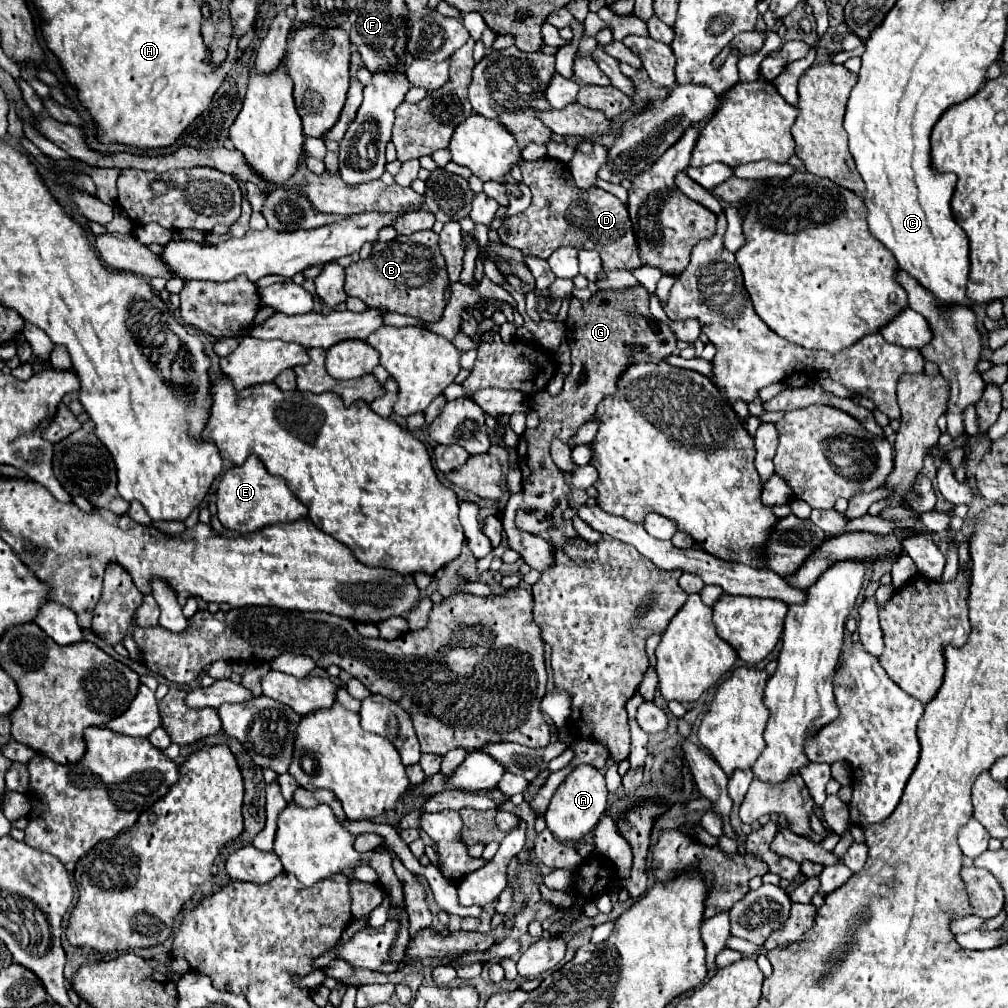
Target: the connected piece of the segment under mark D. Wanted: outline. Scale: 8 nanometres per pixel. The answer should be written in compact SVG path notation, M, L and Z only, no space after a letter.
M543 158L535 162L521 164L523 182L529 186L533 200L529 208L511 216L497 230L503 244L523 250L527 256L537 256L547 260L559 246L573 246L577 250L597 250L603 260L603 268L615 270L635 270L641 268L639 246L635 244L635 232L627 214L627 206L613 194L601 188L589 188L583 192L575 188L571 172L565 162L555 158Z

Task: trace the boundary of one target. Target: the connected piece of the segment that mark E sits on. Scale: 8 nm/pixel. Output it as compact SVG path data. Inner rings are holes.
M251 454L245 464L233 466L223 472L223 478L216 489L217 516L221 524L229 530L237 530L241 534L255 532L263 526L277 522L293 522L307 516L307 508L295 498L295 494L287 488L285 480L279 476L271 476L263 462Z

